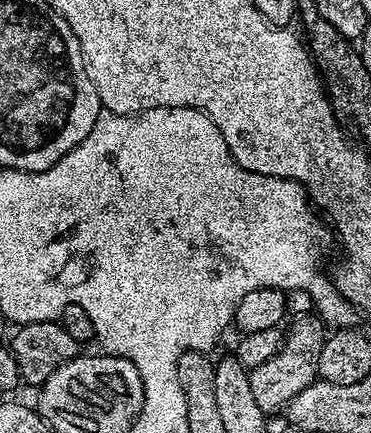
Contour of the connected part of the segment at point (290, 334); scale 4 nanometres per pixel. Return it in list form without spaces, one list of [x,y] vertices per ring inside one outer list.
[[[316,314],[299,315],[292,322],[288,324],[285,331],[285,340],[281,343],[279,353],[275,353],[267,361],[263,361],[263,365],[249,371],[255,402],[269,417],[273,417],[276,411],[278,414],[296,395],[303,393],[307,385],[318,382],[319,379],[317,374],[319,353],[323,353],[323,345],[327,338],[327,324]]]

